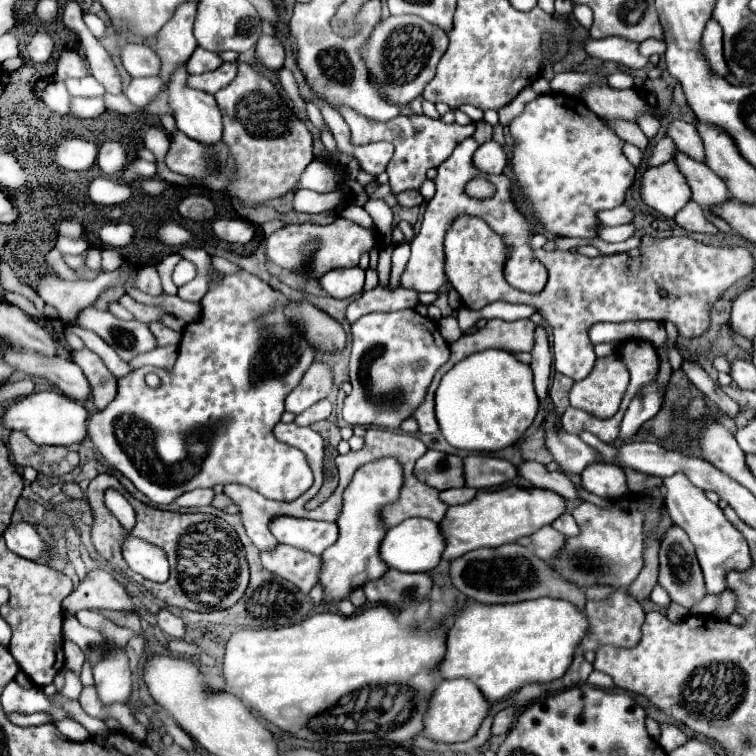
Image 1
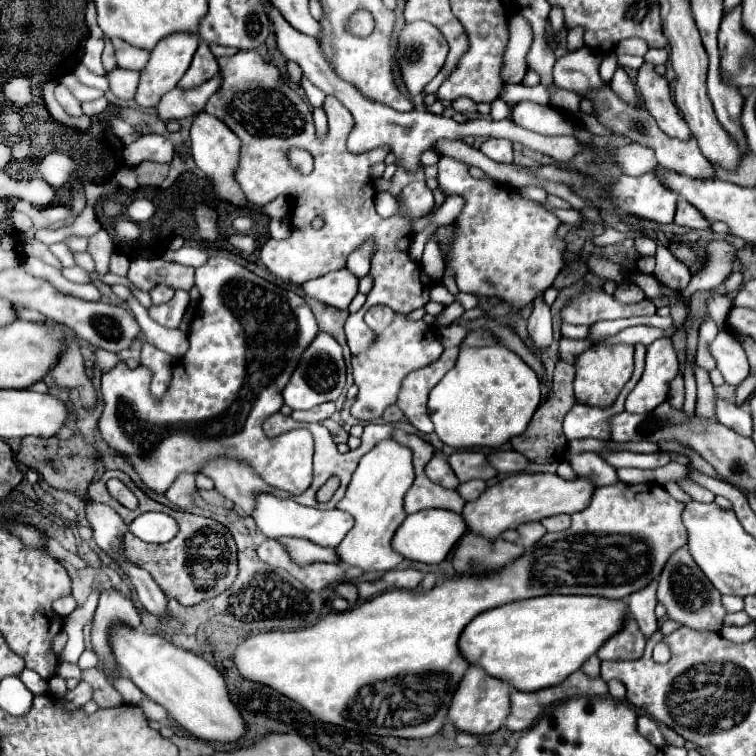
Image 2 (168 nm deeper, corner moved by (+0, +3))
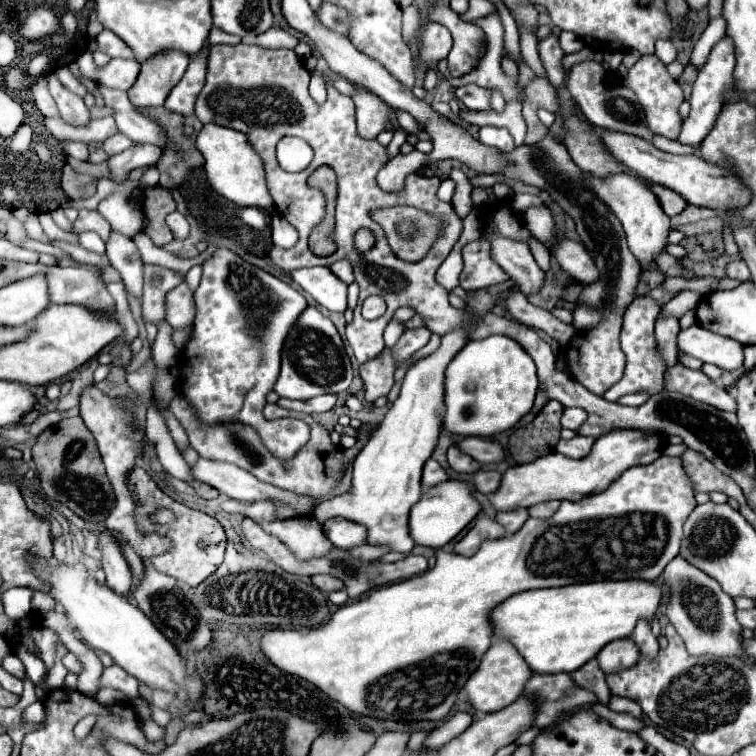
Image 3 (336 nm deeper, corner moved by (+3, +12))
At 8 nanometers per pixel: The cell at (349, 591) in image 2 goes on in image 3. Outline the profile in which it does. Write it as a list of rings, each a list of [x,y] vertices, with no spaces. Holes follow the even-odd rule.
[[[313,576],[311,582],[323,590],[323,592],[333,592],[333,590],[341,590],[345,584],[339,580],[339,578],[333,578],[333,576]]]

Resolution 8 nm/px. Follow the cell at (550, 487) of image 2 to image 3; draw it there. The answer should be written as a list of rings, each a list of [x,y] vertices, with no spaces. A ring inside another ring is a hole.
[[[607,432],[597,438],[589,456],[573,460],[561,456],[559,452],[551,452],[549,456],[537,458],[527,464],[509,466],[501,478],[501,484],[493,496],[489,494],[489,502],[497,512],[509,512],[517,508],[531,508],[539,502],[549,500],[581,500],[589,494],[603,492],[617,476],[621,476],[627,468],[637,464],[649,464],[661,456],[663,438],[649,436],[649,432]]]

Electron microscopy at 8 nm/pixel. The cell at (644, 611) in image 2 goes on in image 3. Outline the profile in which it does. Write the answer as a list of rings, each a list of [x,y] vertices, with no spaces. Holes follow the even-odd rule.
[[[639,620],[637,622],[637,626],[633,630],[633,640],[635,640],[635,644],[639,646],[639,650],[643,654],[655,656],[657,650],[659,650],[659,644],[657,644],[657,638],[653,636],[653,632],[651,632],[649,620]]]

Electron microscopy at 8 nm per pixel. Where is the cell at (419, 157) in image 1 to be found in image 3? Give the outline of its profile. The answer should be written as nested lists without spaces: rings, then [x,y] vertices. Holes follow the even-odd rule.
[[[355,86],[355,92],[351,98],[353,98],[355,108],[357,108],[357,132],[359,132],[359,136],[373,140],[383,130],[387,130],[387,124],[391,122],[393,114],[397,112],[395,108],[391,108],[377,94],[373,94],[361,86]]]

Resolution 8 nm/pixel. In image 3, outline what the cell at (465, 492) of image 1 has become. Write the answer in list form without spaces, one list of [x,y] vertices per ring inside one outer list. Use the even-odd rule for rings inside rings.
[[[477,470],[473,474],[473,480],[471,480],[471,484],[483,494],[495,492],[499,482],[501,482],[501,474],[499,472],[491,472],[491,470]]]

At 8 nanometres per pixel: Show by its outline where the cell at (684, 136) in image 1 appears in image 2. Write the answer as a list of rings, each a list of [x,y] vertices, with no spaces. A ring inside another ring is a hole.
[[[644,63],[638,69],[636,87],[642,93],[644,107],[650,111],[650,115],[656,119],[658,127],[668,137],[676,137],[676,139],[690,137],[690,129],[688,129],[686,121],[682,119],[682,115],[678,113],[678,107],[674,105],[668,81],[654,71],[654,65]]]

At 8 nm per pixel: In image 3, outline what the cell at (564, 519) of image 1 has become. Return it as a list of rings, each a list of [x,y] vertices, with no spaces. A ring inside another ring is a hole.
[[[543,502],[543,504],[535,504],[533,508],[529,508],[529,514],[533,518],[549,518],[559,510],[559,502]]]

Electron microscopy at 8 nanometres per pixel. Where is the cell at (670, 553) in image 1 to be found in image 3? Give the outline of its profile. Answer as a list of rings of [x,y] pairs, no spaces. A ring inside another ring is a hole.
[[[675,556],[665,572],[663,586],[669,592],[667,618],[677,628],[689,654],[713,654],[713,656],[741,656],[741,624],[735,620],[735,604],[731,596],[721,592],[717,580],[693,568],[683,556]]]

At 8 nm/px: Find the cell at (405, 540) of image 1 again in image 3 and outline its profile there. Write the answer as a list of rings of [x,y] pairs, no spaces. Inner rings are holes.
[[[447,480],[445,484],[437,484],[423,492],[421,500],[411,508],[409,514],[409,534],[415,544],[427,548],[443,548],[449,540],[453,540],[477,514],[481,512],[481,504],[471,496],[471,484],[461,480]]]

